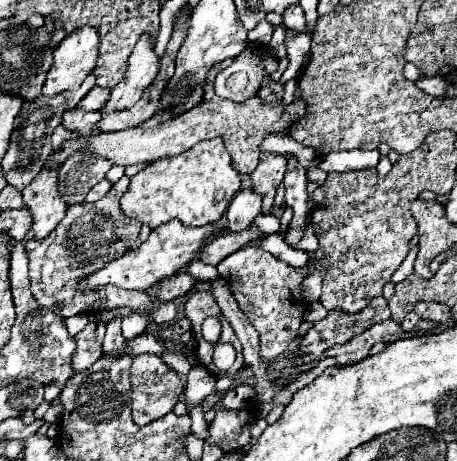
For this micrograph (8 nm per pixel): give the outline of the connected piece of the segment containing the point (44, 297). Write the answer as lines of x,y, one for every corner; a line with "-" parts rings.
121,177
113,185
113,189
97,203
69,207
65,219
47,239
29,239
25,243
29,255
31,291
39,305
53,309
55,303
63,303
63,317
71,317
77,313
99,313
115,307
131,307
135,313
145,315
155,307
155,297
151,291
123,291
114,285
105,285
95,291
77,293
77,285
81,283
81,279
85,279
91,271
101,269
101,265
119,259
131,249
133,241
139,237
141,223
127,221
119,205
119,199
127,191
127,187
129,177

